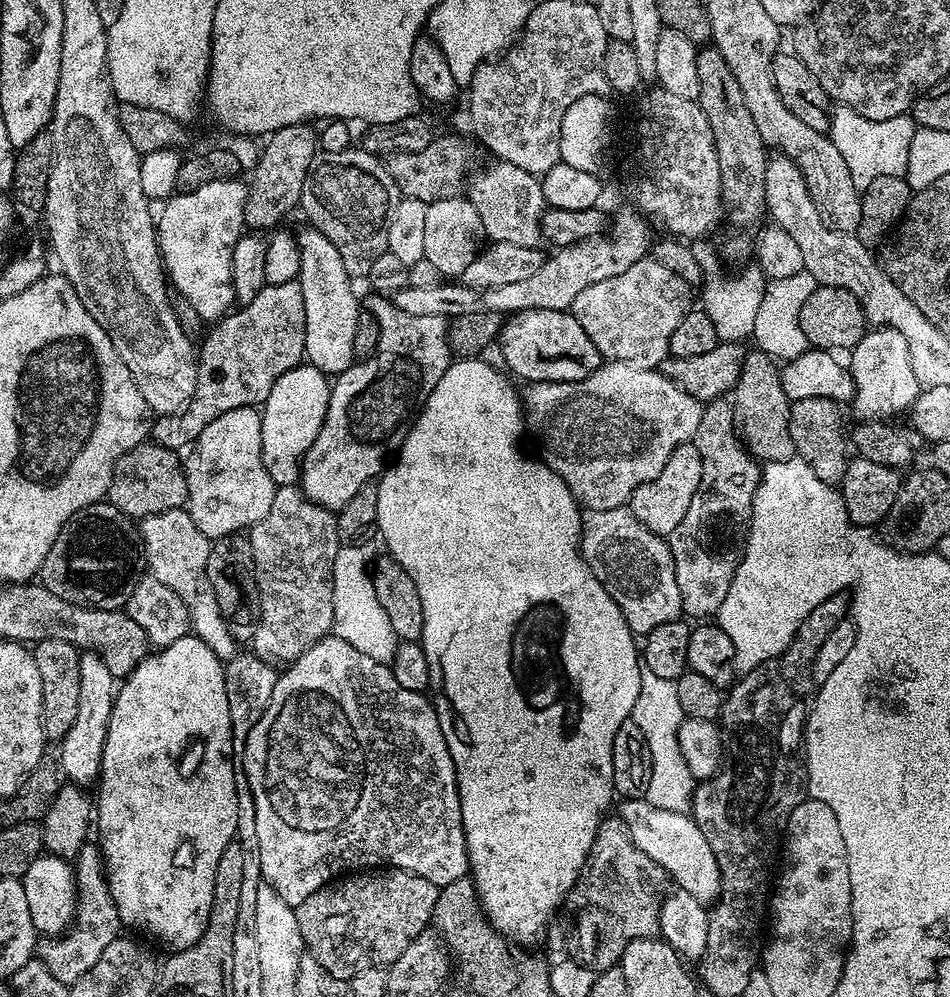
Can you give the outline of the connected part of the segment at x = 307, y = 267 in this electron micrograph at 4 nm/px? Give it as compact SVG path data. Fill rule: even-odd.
M311 226L297 233L299 274L306 307L305 359L327 376L337 376L355 363L354 335L362 311L354 292L353 279L343 265L342 256L325 235Z

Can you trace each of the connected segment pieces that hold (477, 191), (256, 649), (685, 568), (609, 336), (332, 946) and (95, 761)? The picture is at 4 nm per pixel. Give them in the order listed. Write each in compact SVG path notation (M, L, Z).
M497 159L481 172L473 171L466 184L466 199L482 218L485 237L492 242L514 242L516 246L537 247L541 243L540 220L544 217L544 185L526 170Z
M296 484L282 485L276 489L274 503L266 513L266 518L252 525L247 538L254 554L254 578L260 591L260 621L250 641L251 651L266 661L287 666L332 632L334 562L342 547L336 525L336 512L318 506L318 502L311 500L304 489Z
M727 399L710 400L704 404L702 422L698 422L694 443L698 446L698 454L702 454L702 482L694 494L694 502L690 502L690 510L686 510L686 518L674 526L666 539L674 558L674 574L678 577L678 594L682 594L683 615L693 621L704 622L719 613L726 599L726 590L730 590L730 582L738 570L740 559L744 557L744 546L752 523L752 503L760 486L762 468L736 435L736 421L732 419L732 406Z
M645 258L615 278L586 286L574 298L570 311L605 361L623 360L639 368L656 370L670 355L670 336L678 322L693 307L692 288L689 281L668 270L662 262Z
M388 868L379 874L348 874L325 884L306 902L295 905L298 927L304 939L307 955L313 956L329 977L351 981L358 970L384 968L402 958L402 950L418 938L432 924L434 902L438 902L440 889L434 882L413 872L403 872L400 868Z
M81 651L78 662L78 715L74 718L74 726L70 726L70 730L58 744L58 767L77 786L88 786L91 780L93 783L99 777L102 750L108 737L108 723L117 691L117 677L110 674L106 662L102 662L99 654Z

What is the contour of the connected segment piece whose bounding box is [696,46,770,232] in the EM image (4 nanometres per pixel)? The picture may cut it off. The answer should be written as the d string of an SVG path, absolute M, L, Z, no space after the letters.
M701 47L696 57L700 83L698 103L709 119L713 131L727 223L732 223L732 228L736 232L748 232L756 227L759 229L760 219L765 219L768 210L766 166L770 159L769 149L762 134L758 134L758 126L754 126L754 118L750 118L750 110L746 110L746 98L742 94L742 86L738 86L734 70L726 66L726 58L722 58L719 47Z

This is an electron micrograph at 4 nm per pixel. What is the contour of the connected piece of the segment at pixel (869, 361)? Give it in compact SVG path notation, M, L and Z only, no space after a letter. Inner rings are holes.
M873 327L865 331L864 337L851 348L850 356L852 356L852 384L856 387L856 393L852 396L852 408L860 415L861 421L887 421L892 418L888 416L896 416L899 412L907 413L911 409L912 403L920 396L922 385L918 378L914 378L914 366L910 366L906 338L902 338L898 330Z

